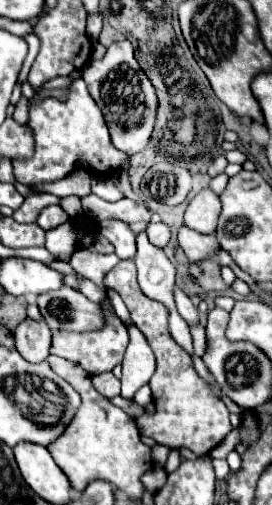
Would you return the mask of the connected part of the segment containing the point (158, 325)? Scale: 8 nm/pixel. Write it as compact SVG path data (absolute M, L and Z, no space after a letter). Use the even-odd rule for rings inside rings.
M131 260L119 262L111 272L107 272L103 284L107 290L115 290L123 298L125 306L131 312L135 326L147 338L147 342L155 354L155 360L157 360L155 374L149 380L149 386L153 392L155 414L143 414L143 416L135 418L141 434L153 438L157 444L163 444L163 446L171 446L171 448L185 446L187 450L191 450L195 454L211 452L233 430L233 426L229 422L229 410L225 408L223 400L213 394L209 384L199 378L199 374L193 368L191 356L171 338L171 334L167 330L169 310L163 304L147 298L139 290L137 270Z

